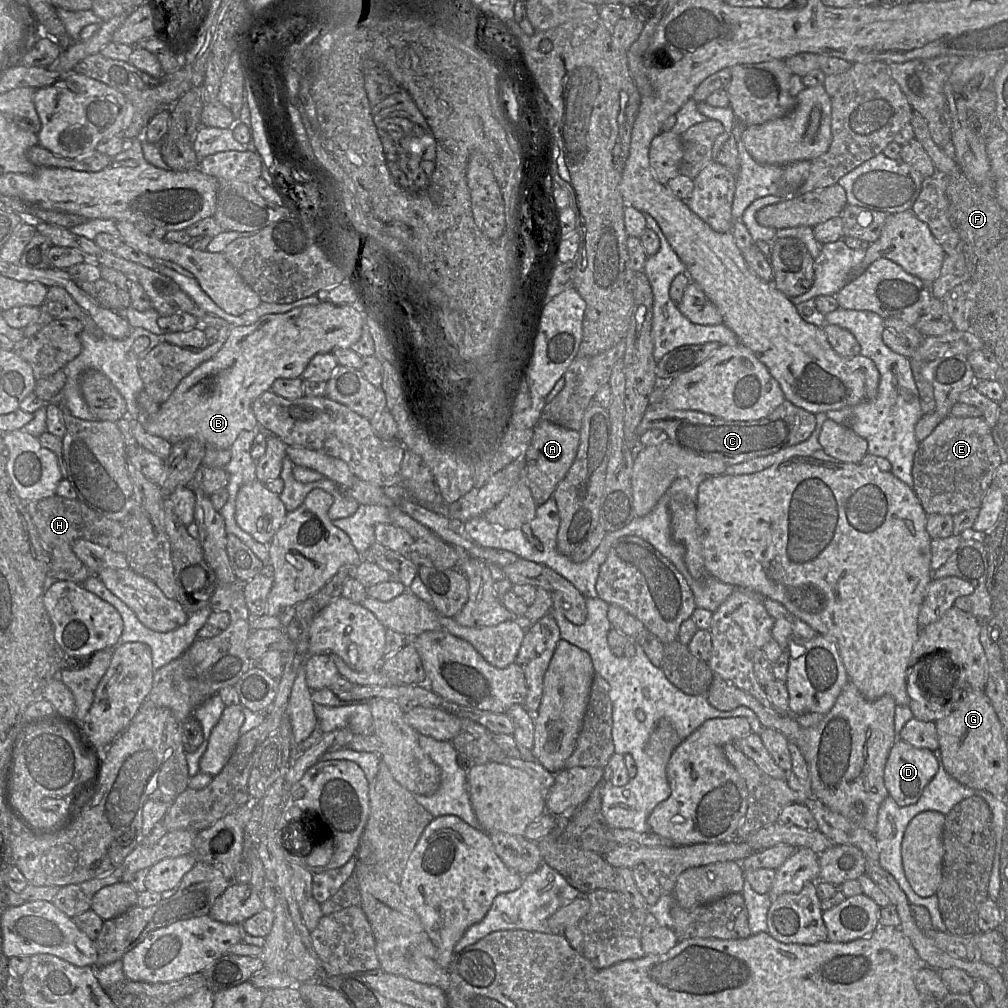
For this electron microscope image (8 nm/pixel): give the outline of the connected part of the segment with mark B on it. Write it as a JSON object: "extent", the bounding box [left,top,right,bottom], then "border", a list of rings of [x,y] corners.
{"extent":[137,301,363,449],"border":[[[321,301],[285,313],[263,315],[248,326],[233,326],[216,355],[184,377],[169,399],[160,404],[157,413],[138,416],[137,420],[146,432],[162,437],[172,444],[196,438],[218,449],[230,449],[240,432],[259,429],[259,423],[253,412],[253,403],[263,393],[271,390],[275,380],[302,378],[302,374],[316,354],[352,347],[361,337],[363,324],[361,313],[353,306]]]}

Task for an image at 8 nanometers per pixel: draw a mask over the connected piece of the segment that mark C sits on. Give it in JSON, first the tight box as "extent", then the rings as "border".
{"extent":[637,378,816,466],"border":[[[657,378],[646,411],[637,427],[639,437],[648,429],[660,429],[668,435],[674,445],[686,452],[719,459],[731,466],[799,444],[807,440],[816,427],[813,413],[795,406],[786,399],[768,416],[751,421],[726,421],[701,411],[671,409],[663,395],[671,380]]]}

